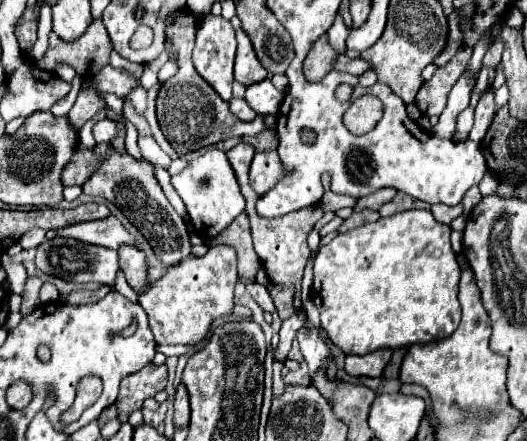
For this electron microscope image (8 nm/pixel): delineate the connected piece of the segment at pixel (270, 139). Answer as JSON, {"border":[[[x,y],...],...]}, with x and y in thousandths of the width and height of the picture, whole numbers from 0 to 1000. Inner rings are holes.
{"border":[[[505,290],[497,295],[490,308],[463,308],[459,313],[463,322],[478,327],[486,336],[486,345],[497,345],[497,340],[520,340],[528,317],[524,317],[524,299],[516,290]]]}

